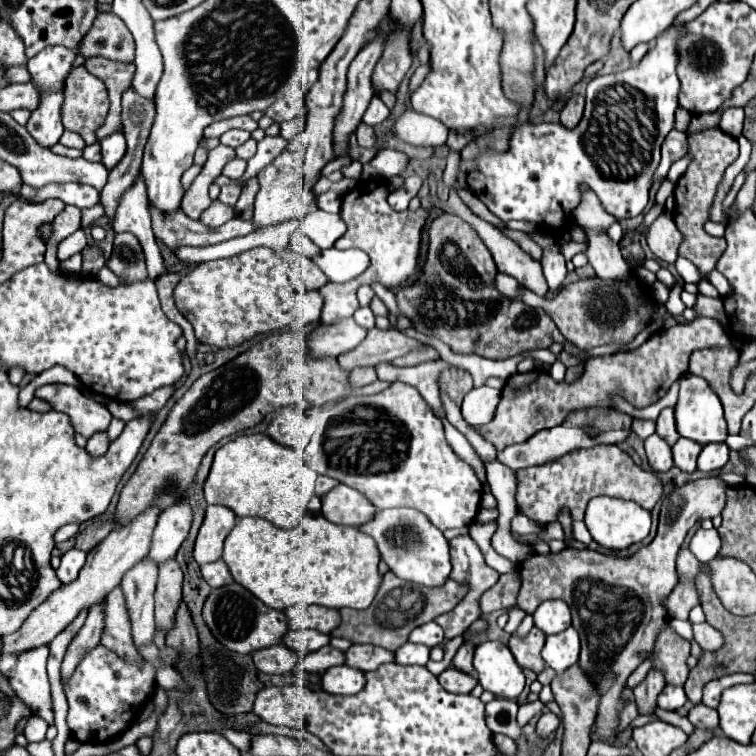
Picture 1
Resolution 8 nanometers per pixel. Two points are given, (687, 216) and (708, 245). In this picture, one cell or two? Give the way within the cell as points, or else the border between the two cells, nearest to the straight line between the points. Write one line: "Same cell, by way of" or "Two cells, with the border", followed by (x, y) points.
Same cell, by way of (702, 237)

